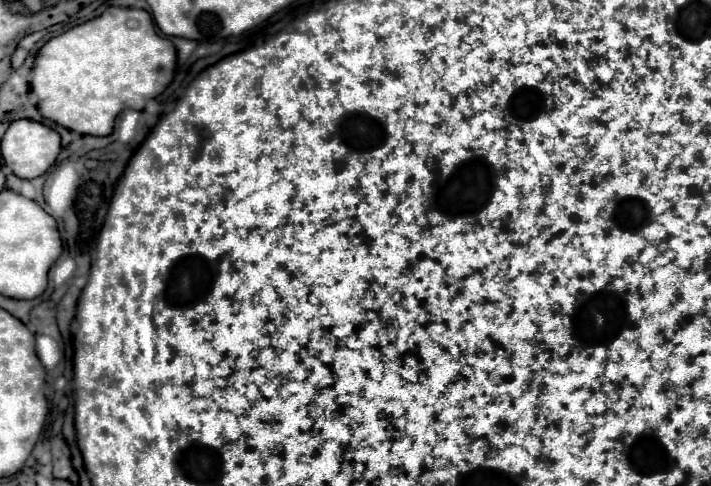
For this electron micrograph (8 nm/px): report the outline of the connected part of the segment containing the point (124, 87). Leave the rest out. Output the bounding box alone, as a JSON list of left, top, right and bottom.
[31,6,177,136]

